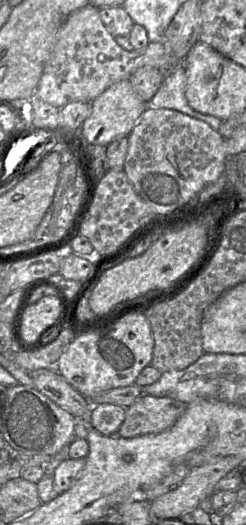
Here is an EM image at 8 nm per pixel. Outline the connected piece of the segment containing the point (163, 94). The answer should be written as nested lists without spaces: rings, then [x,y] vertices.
[[[182,61],[176,64],[176,68],[164,77],[161,86],[151,100],[147,102],[147,105],[150,107],[177,110],[188,116],[206,122],[213,129],[218,131],[223,121],[222,119],[213,115],[198,112],[188,104],[185,96],[186,82],[186,71],[184,61]]]

